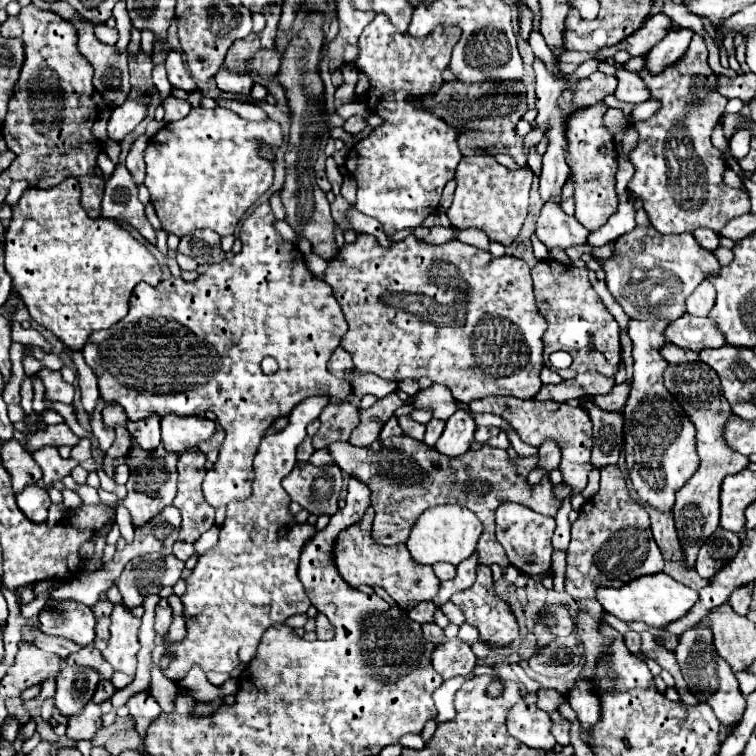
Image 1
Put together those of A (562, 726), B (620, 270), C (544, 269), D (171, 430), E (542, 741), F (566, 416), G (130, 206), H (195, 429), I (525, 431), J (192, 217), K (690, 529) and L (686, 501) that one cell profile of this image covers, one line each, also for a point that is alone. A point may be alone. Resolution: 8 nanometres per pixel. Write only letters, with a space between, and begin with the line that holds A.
A
B
C
D H
E
F I
G
J
K L

